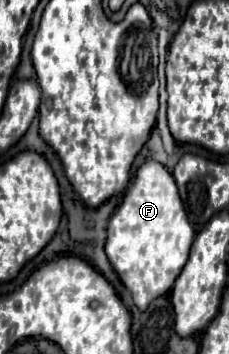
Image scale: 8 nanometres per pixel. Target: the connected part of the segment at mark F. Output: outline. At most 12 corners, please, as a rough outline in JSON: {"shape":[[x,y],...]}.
{"shape":[[152,159],[110,217],[108,261],[140,311],[166,295],[194,229]]}

